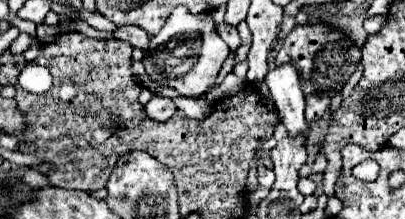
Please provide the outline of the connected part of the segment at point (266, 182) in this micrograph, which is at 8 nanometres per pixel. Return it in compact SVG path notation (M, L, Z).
M260 165L257 169L258 174L258 183L259 185L267 188L271 188L275 181L275 174L273 170L265 168L263 165Z

